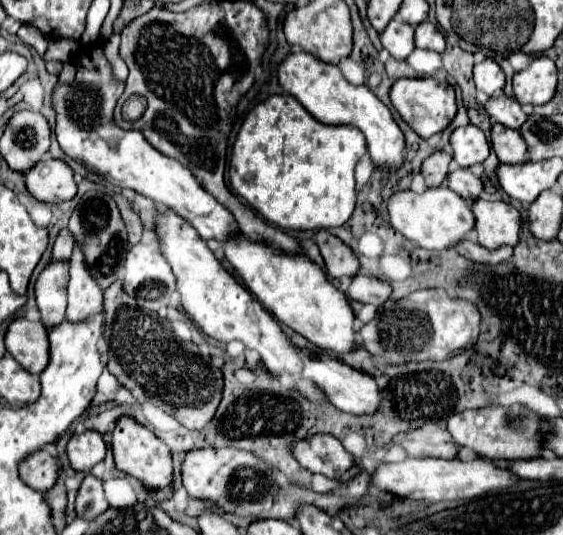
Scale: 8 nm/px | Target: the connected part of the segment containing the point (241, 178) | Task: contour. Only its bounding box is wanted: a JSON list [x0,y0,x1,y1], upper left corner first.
[230,95,366,231]

